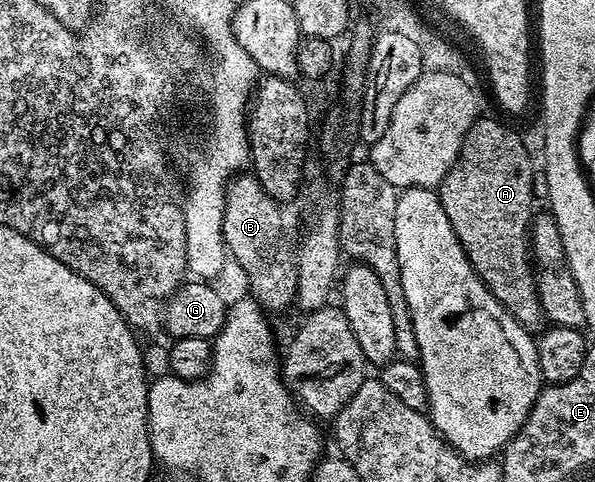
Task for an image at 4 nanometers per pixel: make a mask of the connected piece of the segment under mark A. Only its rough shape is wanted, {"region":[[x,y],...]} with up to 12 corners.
{"region":[[476,119],[439,201],[483,284],[545,324],[529,247],[535,168]]}

